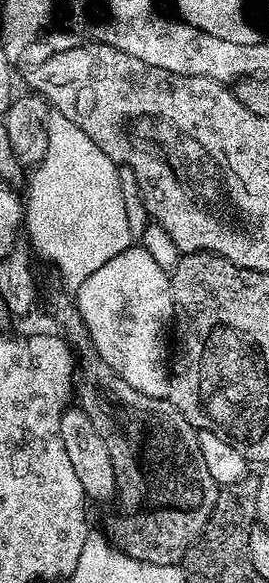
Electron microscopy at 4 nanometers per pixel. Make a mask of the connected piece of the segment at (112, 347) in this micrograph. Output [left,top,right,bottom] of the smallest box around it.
[76,245,174,399]

